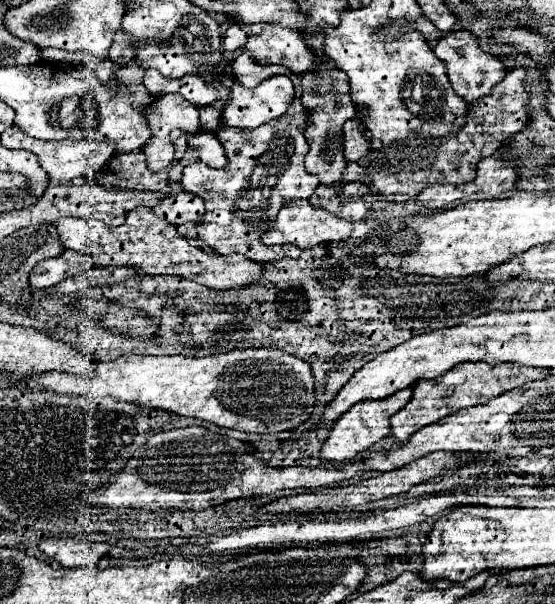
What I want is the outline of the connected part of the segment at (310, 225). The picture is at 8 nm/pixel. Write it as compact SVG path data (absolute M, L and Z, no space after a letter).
M295 200L289 206L283 206L279 210L275 226L261 236L261 242L267 246L271 246L271 244L295 244L299 248L311 248L311 246L323 244L323 242L337 242L337 240L345 240L345 238L365 238L365 236L371 236L379 228L381 228L379 220L349 222L349 220L341 220L341 218L329 214L327 210L311 206L307 200Z

